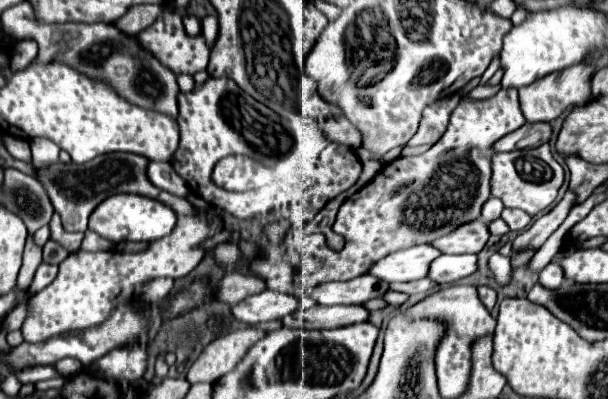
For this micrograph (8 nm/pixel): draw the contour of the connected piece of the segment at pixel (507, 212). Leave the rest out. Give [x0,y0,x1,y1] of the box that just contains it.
[502,208,532,232]

